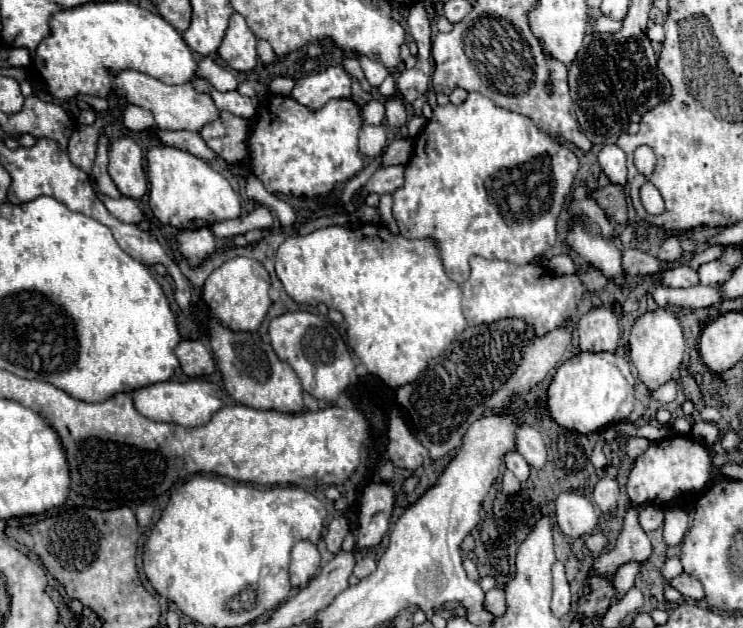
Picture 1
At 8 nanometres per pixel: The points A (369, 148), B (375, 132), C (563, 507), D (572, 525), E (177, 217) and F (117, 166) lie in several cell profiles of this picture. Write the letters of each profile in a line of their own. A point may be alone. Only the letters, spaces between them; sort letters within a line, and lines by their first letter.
A B
C D
E
F

